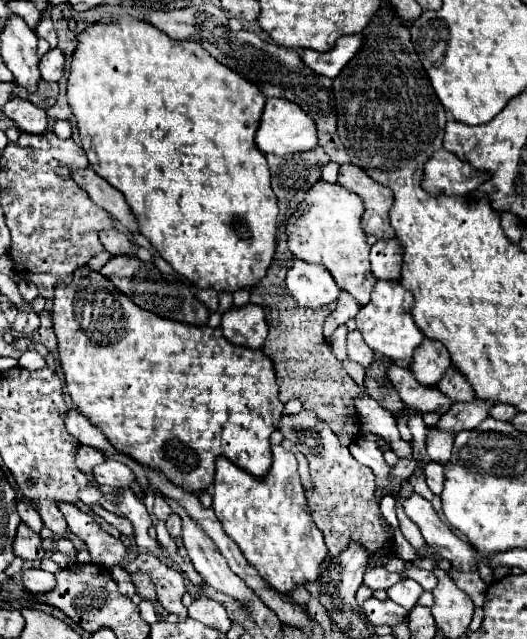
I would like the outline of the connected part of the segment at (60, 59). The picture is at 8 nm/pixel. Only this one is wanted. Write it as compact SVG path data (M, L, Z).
M57 47L57 49L49 49L43 57L41 57L41 77L43 81L59 81L63 71L65 71L65 53Z

